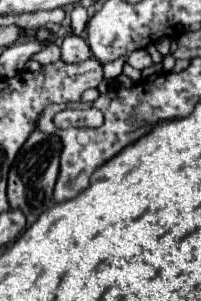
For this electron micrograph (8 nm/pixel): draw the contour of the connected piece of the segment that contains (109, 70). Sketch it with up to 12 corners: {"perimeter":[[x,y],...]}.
{"perimeter":[[127,56],[105,66],[105,78],[121,76]]}

